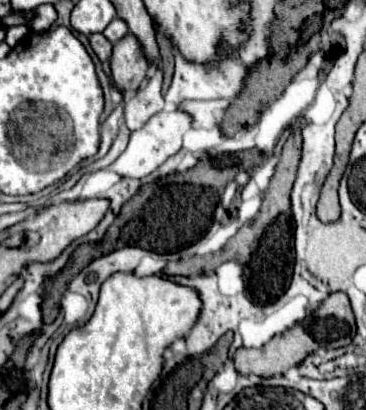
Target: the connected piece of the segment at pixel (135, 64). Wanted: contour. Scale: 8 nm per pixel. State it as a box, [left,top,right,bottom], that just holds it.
[110,35,148,95]

